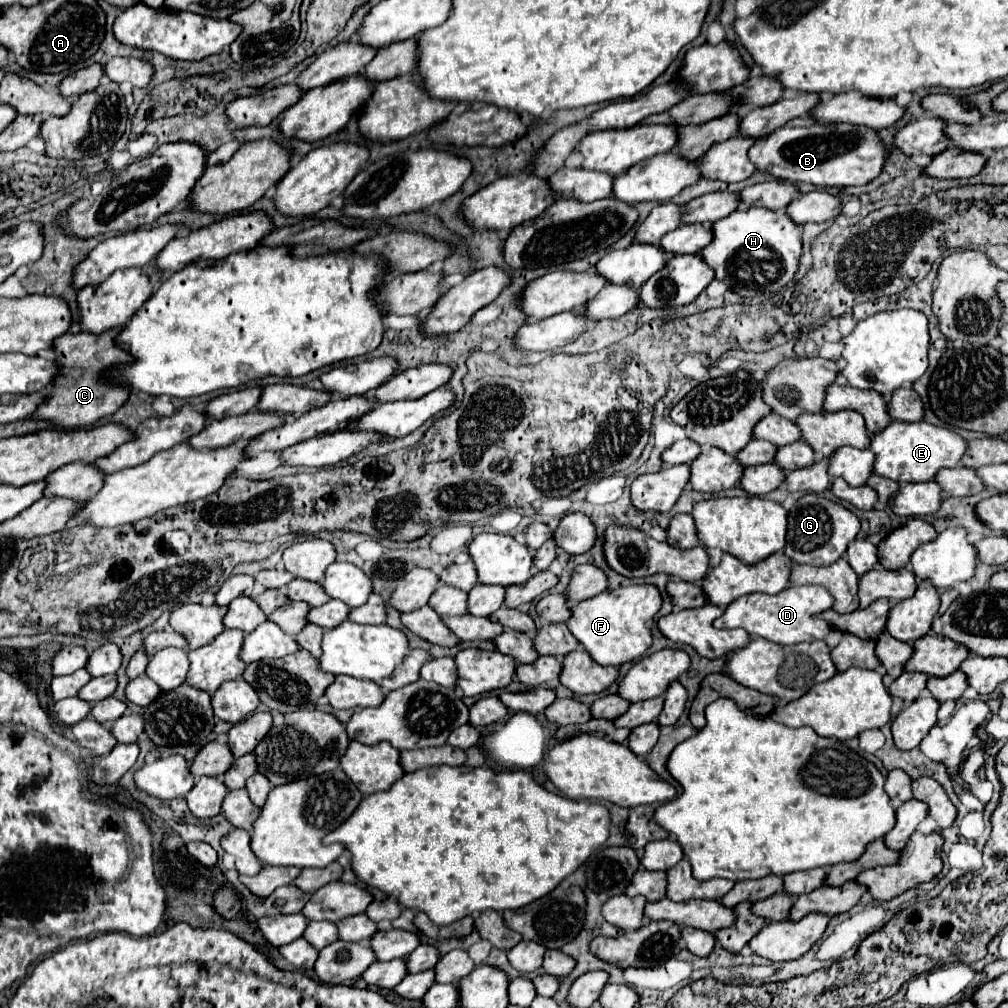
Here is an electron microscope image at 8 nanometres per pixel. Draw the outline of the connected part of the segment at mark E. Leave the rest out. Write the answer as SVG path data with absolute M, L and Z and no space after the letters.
M892 421L884 431L870 435L870 447L874 455L874 475L892 479L896 483L922 483L932 481L936 471L944 467L960 465L966 451L966 441L946 427L936 427L930 423L900 423Z

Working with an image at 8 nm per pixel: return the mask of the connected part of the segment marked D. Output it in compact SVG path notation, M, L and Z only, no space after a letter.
M802 585L802 587L788 587L776 595L764 595L764 593L752 593L736 599L730 603L724 613L716 619L718 629L744 629L750 637L764 637L768 641L776 641L780 645L794 645L802 641L816 641L824 639L830 633L830 625L824 619L818 619L814 615L820 615L822 611L830 609L834 605L832 595L824 587L816 585Z

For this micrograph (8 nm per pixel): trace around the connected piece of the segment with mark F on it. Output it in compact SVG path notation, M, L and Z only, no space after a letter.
M630 585L620 587L616 591L604 591L592 599L574 603L570 607L570 619L566 621L572 635L580 641L582 649L598 663L620 667L628 661L636 661L644 655L644 651L652 645L650 629L646 621L650 621L662 605L660 591L654 585Z

